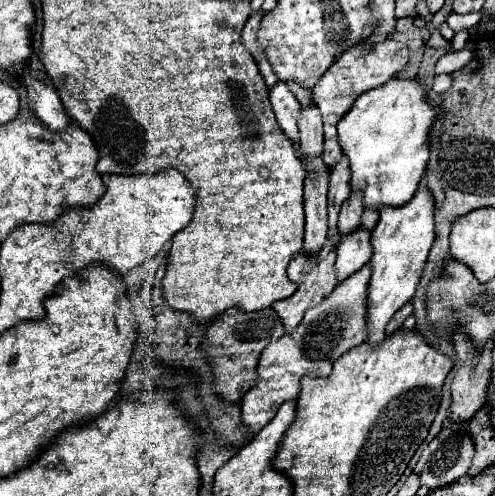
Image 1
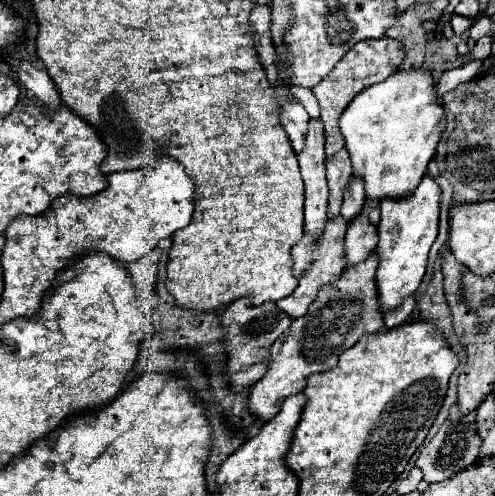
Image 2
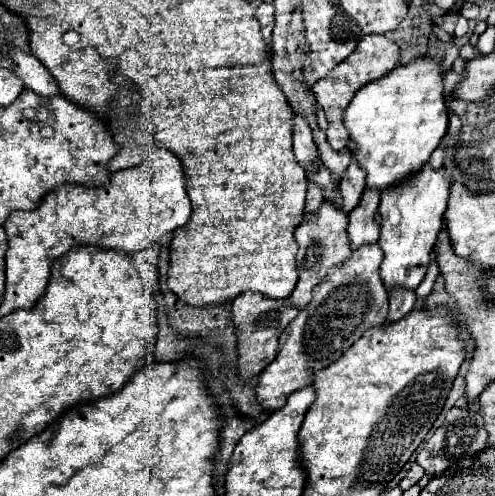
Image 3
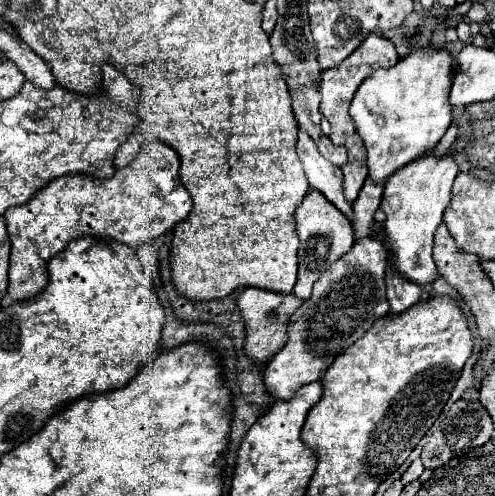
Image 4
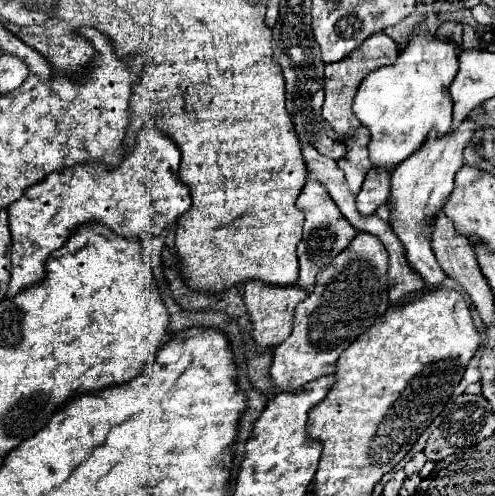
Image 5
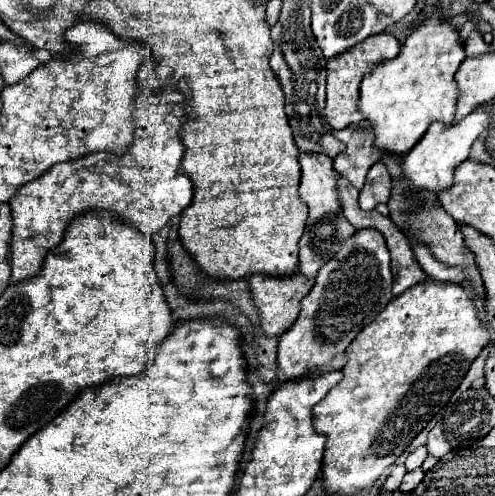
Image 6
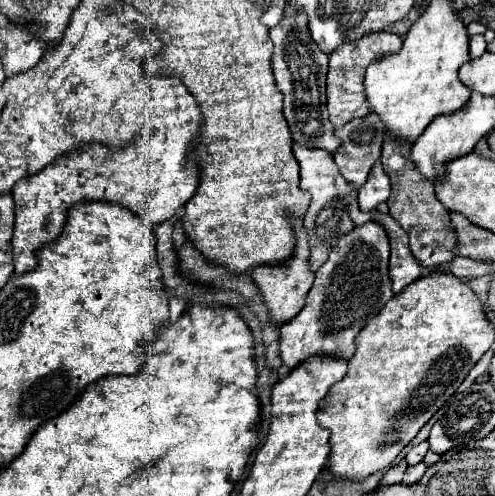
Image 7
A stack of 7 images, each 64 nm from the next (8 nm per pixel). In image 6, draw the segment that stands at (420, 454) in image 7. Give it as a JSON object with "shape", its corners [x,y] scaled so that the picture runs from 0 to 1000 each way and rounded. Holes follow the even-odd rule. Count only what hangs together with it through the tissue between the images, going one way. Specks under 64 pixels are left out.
{"shape":[[[857,899],[840,903],[836,911],[828,911],[824,923],[820,923],[820,948],[840,948],[840,944],[848,944],[853,931],[861,927],[861,919],[865,919],[865,911],[861,911]]]}

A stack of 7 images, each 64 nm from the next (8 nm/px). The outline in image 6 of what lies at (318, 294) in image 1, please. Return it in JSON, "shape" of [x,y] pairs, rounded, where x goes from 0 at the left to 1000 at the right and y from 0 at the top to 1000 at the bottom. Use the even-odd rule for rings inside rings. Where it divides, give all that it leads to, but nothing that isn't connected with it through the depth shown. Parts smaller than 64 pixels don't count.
{"shape":[[[606,310],[606,335],[610,335],[610,363],[606,363],[606,403],[622,415],[622,444],[618,444],[618,464],[614,476],[606,480],[606,552],[634,569],[638,548],[687,504],[687,492],[707,480],[719,460],[695,440],[687,403],[679,391],[679,347],[671,343],[671,319],[655,310]]]}

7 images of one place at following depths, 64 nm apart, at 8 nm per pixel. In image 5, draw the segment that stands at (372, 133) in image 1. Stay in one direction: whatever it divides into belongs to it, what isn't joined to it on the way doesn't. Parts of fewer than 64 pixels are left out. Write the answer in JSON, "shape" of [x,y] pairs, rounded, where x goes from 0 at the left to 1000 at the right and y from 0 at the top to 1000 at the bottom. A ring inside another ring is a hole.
{"shape":[[[857,69],[857,73],[836,73],[796,129],[772,133],[764,141],[747,145],[731,161],[731,169],[715,194],[711,226],[719,230],[727,250],[735,258],[743,258],[743,266],[747,266],[743,306],[747,306],[752,339],[788,347],[792,339],[800,339],[800,331],[816,327],[824,315],[832,315],[840,302],[848,302],[848,294],[865,282],[865,270],[873,262],[885,270],[901,270],[909,262],[909,250],[913,250],[909,169],[913,169],[921,145],[925,145],[925,101],[921,101],[921,93],[905,81],[897,85],[881,73]]]}

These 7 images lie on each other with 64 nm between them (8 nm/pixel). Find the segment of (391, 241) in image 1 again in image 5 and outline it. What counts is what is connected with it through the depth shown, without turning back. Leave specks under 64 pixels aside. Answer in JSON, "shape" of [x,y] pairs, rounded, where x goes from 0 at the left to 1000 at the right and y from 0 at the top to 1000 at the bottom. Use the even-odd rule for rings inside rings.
{"shape":[[[933,246],[929,258],[913,270],[865,274],[865,290],[857,290],[844,306],[836,306],[824,323],[800,335],[800,343],[788,351],[788,399],[780,407],[788,423],[788,456],[792,468],[804,476],[804,484],[816,496],[816,512],[824,524],[824,536],[848,552],[857,569],[869,577],[889,573],[901,552],[885,536],[871,500],[871,470],[885,431],[893,427],[897,411],[905,407],[905,395],[917,379],[917,355],[937,335],[933,331],[933,302],[949,286],[954,270],[966,262],[958,246]]]}

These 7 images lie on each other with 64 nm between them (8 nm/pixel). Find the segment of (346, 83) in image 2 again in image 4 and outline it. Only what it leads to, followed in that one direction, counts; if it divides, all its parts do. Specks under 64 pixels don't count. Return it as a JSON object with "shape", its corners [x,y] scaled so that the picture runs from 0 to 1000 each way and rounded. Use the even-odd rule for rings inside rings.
{"shape":[[[747,69],[731,89],[727,97],[719,97],[719,105],[711,105],[691,129],[675,133],[675,137],[663,137],[651,145],[651,161],[646,161],[646,190],[651,190],[651,206],[646,206],[646,226],[655,230],[655,238],[667,246],[671,254],[671,266],[667,266],[667,282],[671,290],[679,294],[691,294],[699,286],[703,274],[715,270],[715,250],[703,234],[703,214],[711,206],[711,194],[715,185],[723,181],[723,173],[760,141],[768,137],[788,137],[804,125],[804,109],[800,109],[800,97],[796,89],[768,73],[768,69]]]}

